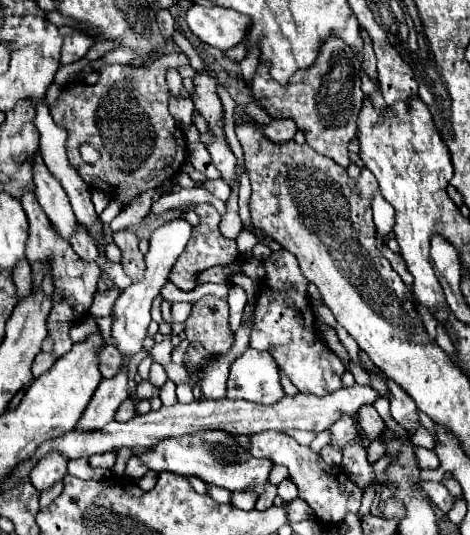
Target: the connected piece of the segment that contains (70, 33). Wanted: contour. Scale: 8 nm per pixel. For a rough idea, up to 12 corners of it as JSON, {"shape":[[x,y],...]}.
{"shape":[[60,26],[64,36],[62,64],[86,56],[92,38],[72,26]]}

